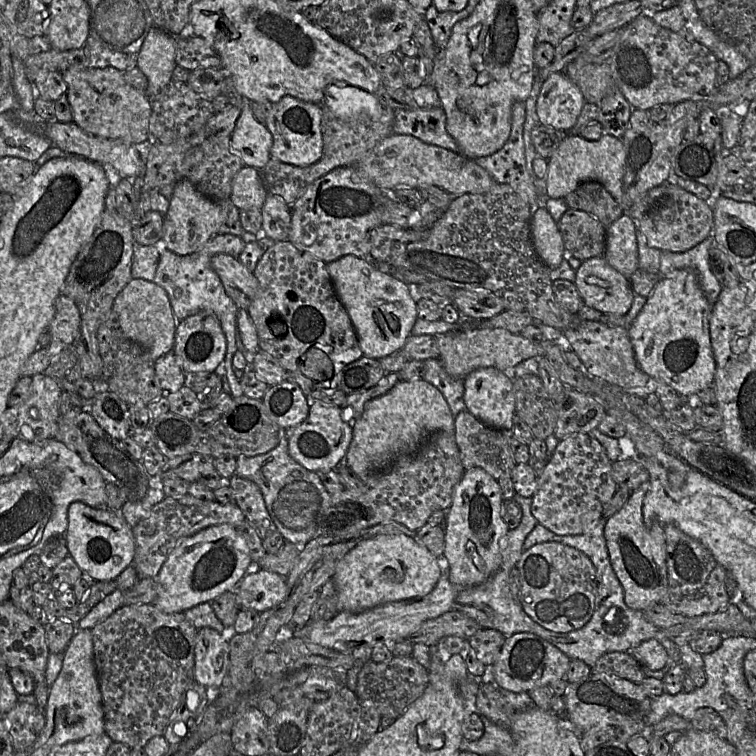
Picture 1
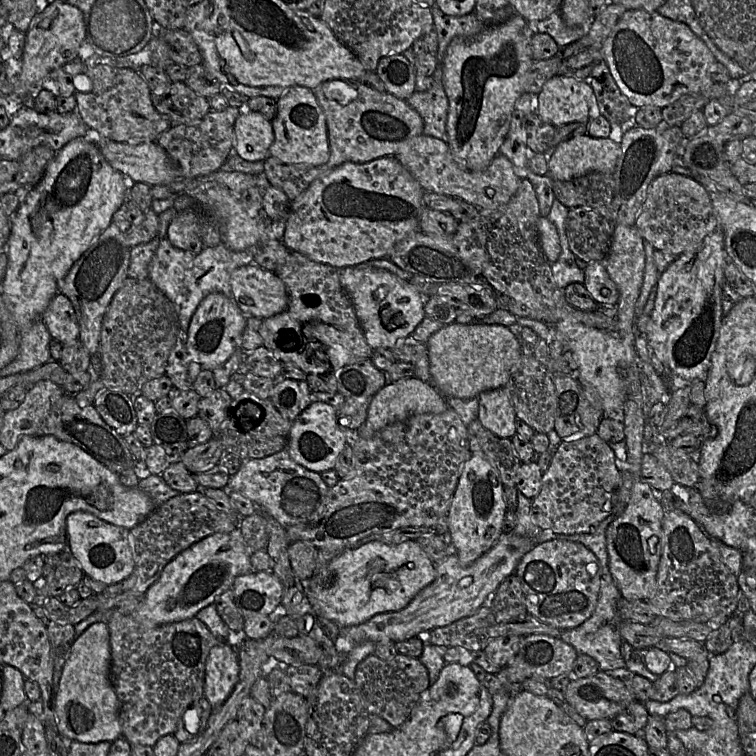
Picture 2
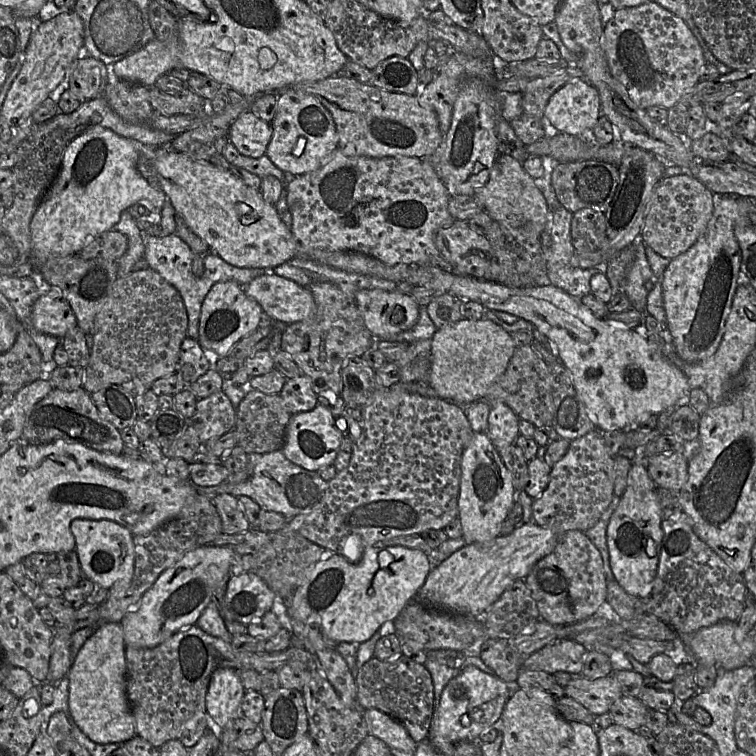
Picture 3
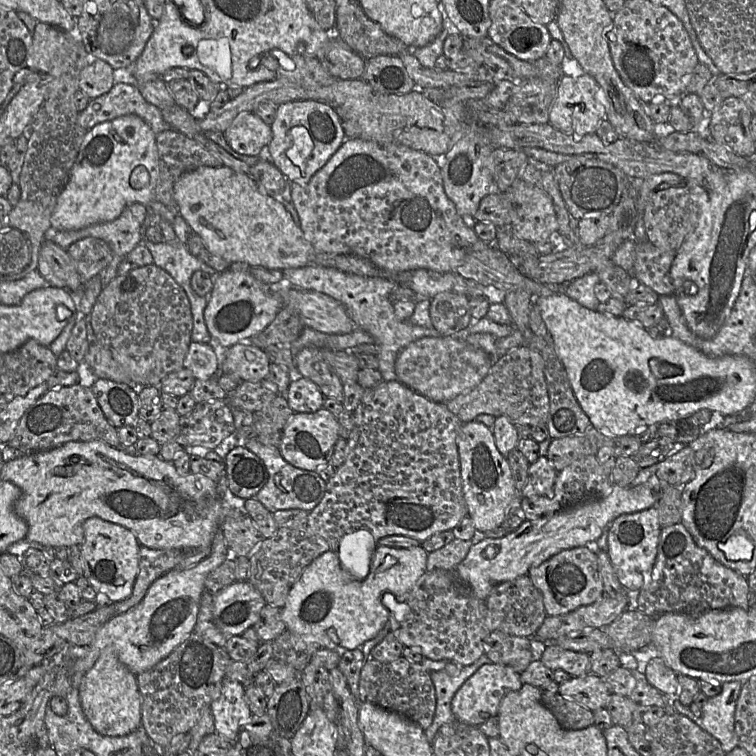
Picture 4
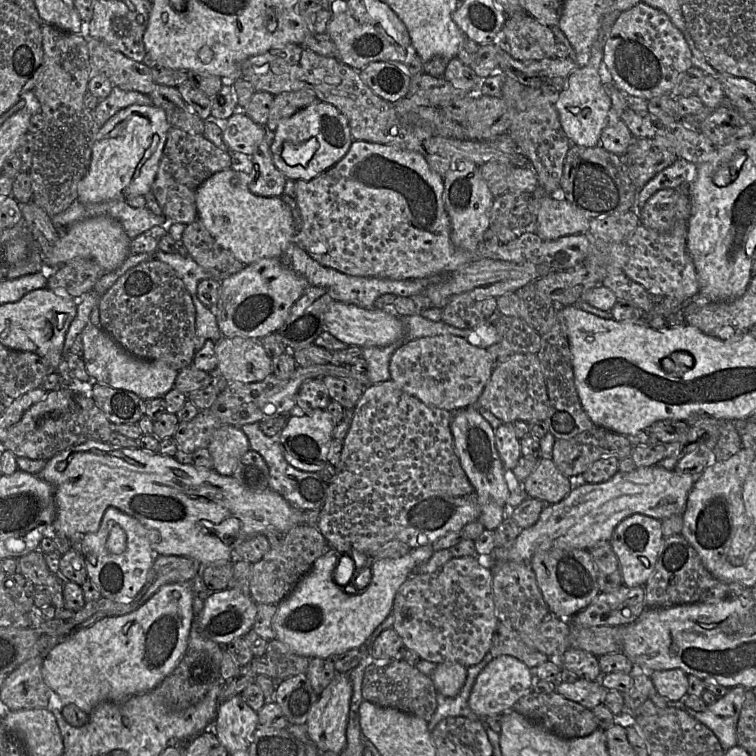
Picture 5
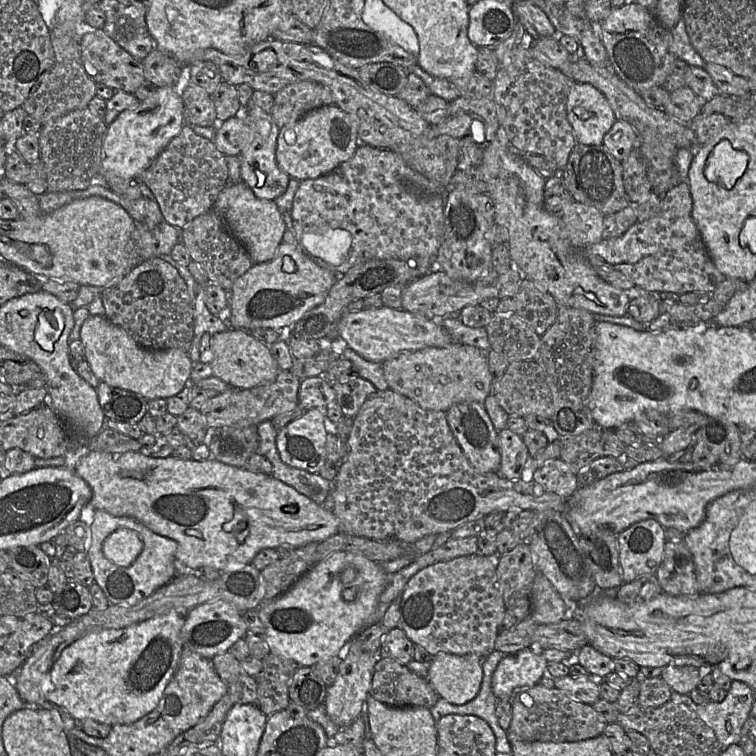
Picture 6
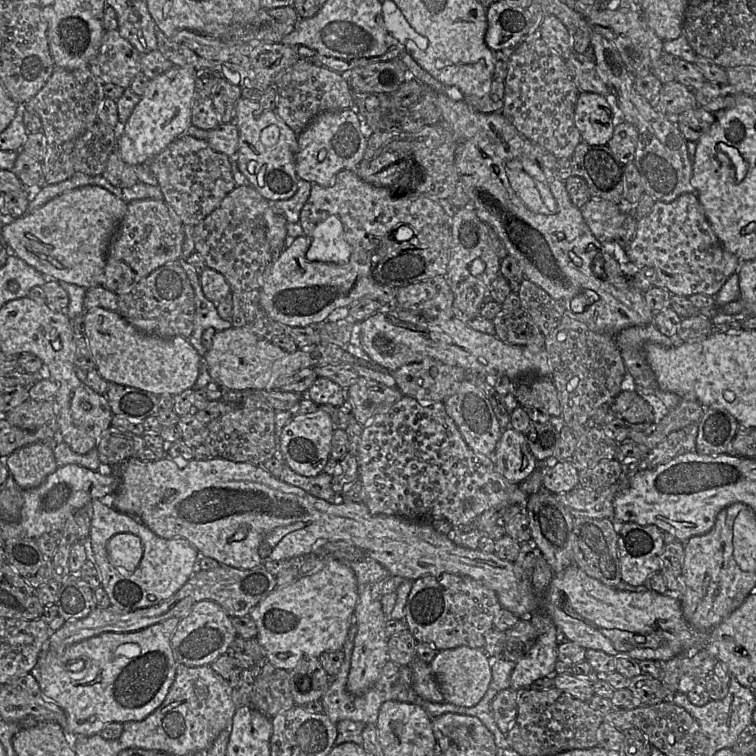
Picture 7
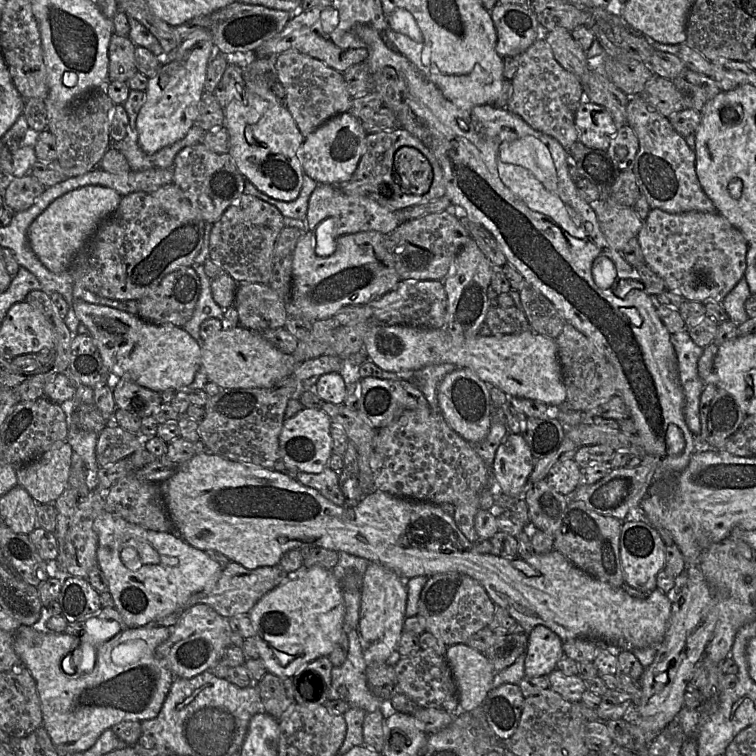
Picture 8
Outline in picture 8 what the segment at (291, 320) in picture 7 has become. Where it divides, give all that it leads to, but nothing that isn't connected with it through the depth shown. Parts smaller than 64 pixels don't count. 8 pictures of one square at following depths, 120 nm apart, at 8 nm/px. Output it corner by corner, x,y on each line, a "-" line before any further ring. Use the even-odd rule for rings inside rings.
306,231
297,242
293,254
292,292
287,302
287,314
301,315
313,322
333,318
344,306
364,305
393,290
401,279
395,270
392,257
385,248
385,239
386,235
377,231
343,235
337,238
336,250
332,255
320,257
315,253
315,234

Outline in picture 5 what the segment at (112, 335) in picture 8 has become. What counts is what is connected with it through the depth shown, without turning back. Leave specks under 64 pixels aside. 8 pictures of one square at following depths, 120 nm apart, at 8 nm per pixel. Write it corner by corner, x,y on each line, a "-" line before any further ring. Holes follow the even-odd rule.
89,324
83,329
83,360
88,374
95,382
135,393
143,400
164,397
175,386
178,371
156,360
140,359
122,348
100,326

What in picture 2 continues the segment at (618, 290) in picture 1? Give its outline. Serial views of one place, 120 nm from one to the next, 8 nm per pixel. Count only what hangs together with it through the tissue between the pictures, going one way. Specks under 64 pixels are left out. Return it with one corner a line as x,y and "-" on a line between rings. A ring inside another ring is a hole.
604,261
587,264
584,269
583,285
596,303
617,304
619,291
616,284
611,280
604,266

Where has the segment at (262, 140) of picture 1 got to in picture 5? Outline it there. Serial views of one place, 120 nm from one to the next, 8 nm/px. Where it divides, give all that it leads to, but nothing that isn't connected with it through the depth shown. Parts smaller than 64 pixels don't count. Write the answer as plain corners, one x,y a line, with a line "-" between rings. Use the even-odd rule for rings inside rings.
237,110
222,122
223,141
229,150
251,156
259,143
267,137
266,126
255,123
245,110

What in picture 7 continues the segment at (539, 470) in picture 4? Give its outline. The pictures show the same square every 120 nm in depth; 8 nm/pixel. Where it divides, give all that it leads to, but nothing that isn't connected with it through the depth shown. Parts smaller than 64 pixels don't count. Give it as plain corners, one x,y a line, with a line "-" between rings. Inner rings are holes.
569,460
540,463
545,466
543,471
543,490
552,494
560,494
573,490
579,483
579,471

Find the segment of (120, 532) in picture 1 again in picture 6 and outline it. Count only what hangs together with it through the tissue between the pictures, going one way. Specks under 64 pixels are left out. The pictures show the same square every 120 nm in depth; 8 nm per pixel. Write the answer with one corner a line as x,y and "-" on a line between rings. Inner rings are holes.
92,509
90,520
90,543
86,550
96,584
102,589
108,602
118,606
134,606
168,584
178,574
175,568
177,542
156,534
145,525
128,516
114,516
104,510
-
128,528
140,537
143,548
136,560
127,567
117,566
108,560
102,550
104,540
115,530

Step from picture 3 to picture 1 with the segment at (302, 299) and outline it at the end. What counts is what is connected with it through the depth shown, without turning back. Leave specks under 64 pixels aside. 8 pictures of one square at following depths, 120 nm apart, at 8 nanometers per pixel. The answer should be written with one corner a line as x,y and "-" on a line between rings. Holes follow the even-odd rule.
223,253
214,255
211,265
237,307
247,310
259,288
253,272
238,258

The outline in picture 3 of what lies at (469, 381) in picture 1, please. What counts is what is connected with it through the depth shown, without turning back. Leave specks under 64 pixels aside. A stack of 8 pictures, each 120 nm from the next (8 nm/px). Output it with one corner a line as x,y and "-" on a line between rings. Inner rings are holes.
492,401
486,434
498,451
511,444
519,434
518,416
502,401

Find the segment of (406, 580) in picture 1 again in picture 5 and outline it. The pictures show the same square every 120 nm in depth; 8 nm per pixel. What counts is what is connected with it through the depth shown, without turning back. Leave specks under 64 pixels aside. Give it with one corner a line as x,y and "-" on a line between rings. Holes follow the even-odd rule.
432,545
411,549
399,558
372,559
371,581
358,594
349,594
333,578
340,554
330,549
318,558
288,596
278,604
272,621
276,638
295,653
311,658
332,658
369,641
373,631
392,612
395,595
414,570
426,563
434,551

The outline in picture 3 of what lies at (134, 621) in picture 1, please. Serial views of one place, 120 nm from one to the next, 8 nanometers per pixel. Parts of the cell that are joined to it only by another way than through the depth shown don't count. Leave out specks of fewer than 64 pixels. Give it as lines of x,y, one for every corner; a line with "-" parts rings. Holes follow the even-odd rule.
197,624
178,631
161,644
153,648
125,647
126,656
126,694
131,712
135,719
136,736
160,748
165,742
179,739
185,723
191,719
198,724
207,713
206,695
212,673
217,668
233,668
238,671
252,669
257,672
277,671
284,665
305,667
316,670
317,665
312,655
303,647
289,646
276,652
253,653
241,651
233,647
231,642
212,636
202,630

